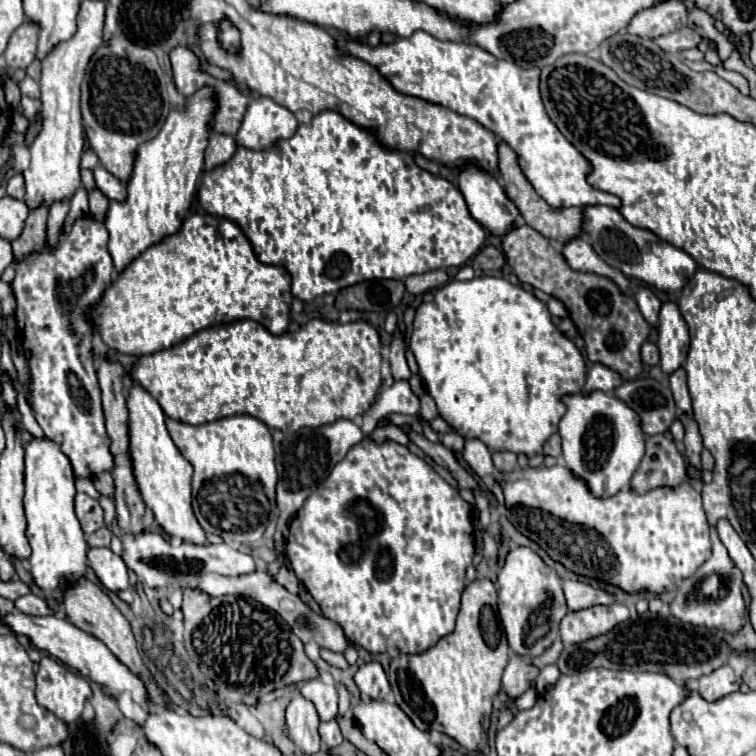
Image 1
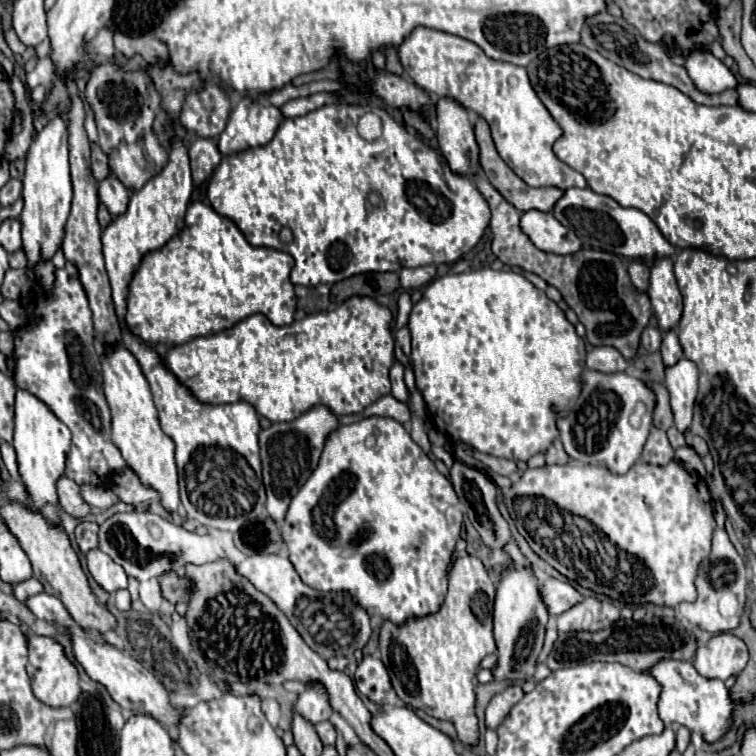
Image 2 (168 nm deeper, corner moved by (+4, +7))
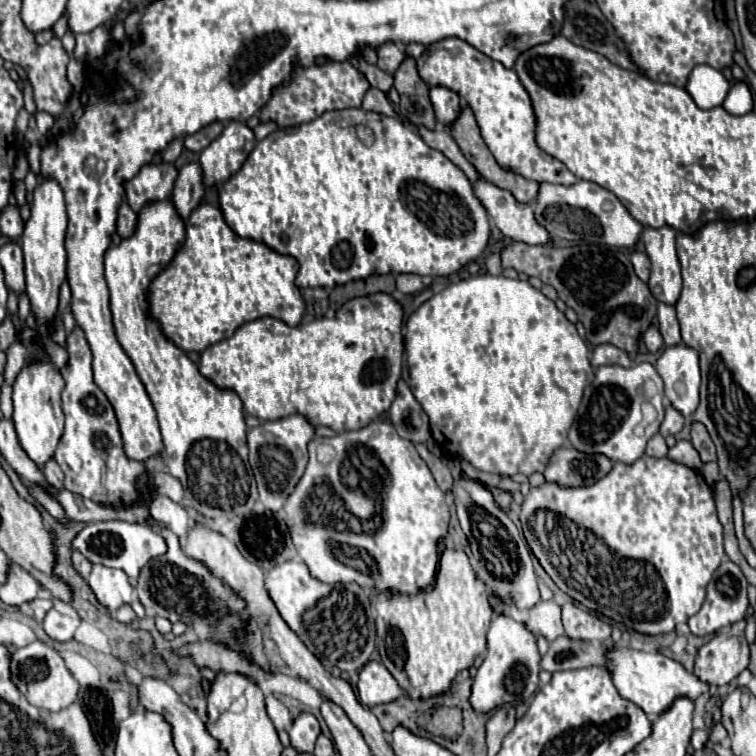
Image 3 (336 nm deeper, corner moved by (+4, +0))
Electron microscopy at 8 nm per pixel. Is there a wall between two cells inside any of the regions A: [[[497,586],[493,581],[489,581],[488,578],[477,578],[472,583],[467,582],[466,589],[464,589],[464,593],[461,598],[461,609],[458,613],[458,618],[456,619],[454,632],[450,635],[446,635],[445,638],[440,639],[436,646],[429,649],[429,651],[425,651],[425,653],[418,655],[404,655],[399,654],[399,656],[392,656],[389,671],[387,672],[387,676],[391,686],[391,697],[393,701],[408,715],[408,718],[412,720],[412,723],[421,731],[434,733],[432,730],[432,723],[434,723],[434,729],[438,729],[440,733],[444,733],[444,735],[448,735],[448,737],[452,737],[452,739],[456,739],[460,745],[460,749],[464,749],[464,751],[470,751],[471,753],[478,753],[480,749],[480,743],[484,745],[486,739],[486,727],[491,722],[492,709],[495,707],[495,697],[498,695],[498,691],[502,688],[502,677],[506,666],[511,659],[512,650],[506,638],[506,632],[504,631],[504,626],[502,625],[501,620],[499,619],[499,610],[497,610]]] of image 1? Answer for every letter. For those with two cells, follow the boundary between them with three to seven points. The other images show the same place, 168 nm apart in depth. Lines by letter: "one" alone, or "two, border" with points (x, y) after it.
A: one

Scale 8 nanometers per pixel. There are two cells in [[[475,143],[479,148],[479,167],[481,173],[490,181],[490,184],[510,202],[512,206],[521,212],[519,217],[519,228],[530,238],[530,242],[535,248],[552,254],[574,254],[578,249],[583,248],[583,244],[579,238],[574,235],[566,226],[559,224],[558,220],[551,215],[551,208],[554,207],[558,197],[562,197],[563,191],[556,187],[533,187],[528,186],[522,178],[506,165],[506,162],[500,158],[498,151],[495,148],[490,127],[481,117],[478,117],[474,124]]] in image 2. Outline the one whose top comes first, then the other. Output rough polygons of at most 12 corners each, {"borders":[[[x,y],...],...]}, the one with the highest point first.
{"borders":[[[474,124],[479,167],[519,212],[551,212],[563,191],[528,186],[495,148],[490,127]],[[527,209],[519,228],[535,248],[574,254],[579,238],[551,212]]]}

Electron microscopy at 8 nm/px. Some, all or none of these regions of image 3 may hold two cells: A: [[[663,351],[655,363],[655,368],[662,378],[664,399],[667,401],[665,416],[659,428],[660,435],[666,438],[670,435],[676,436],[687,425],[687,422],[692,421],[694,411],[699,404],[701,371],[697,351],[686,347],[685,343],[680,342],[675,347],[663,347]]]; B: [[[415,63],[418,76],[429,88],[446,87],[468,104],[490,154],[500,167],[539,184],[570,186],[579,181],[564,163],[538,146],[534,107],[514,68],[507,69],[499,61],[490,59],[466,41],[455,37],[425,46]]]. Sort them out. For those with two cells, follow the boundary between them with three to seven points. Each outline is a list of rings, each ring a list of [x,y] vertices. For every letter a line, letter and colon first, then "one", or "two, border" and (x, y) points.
A: two, border (667, 403), (670, 403), (686, 422)
B: one

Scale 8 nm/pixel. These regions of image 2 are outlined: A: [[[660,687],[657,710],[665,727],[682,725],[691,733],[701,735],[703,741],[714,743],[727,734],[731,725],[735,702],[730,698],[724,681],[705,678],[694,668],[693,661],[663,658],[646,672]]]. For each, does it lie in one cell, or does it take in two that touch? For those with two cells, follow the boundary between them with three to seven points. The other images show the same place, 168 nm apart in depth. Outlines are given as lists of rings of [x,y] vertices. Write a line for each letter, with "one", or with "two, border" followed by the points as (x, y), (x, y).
A: one

